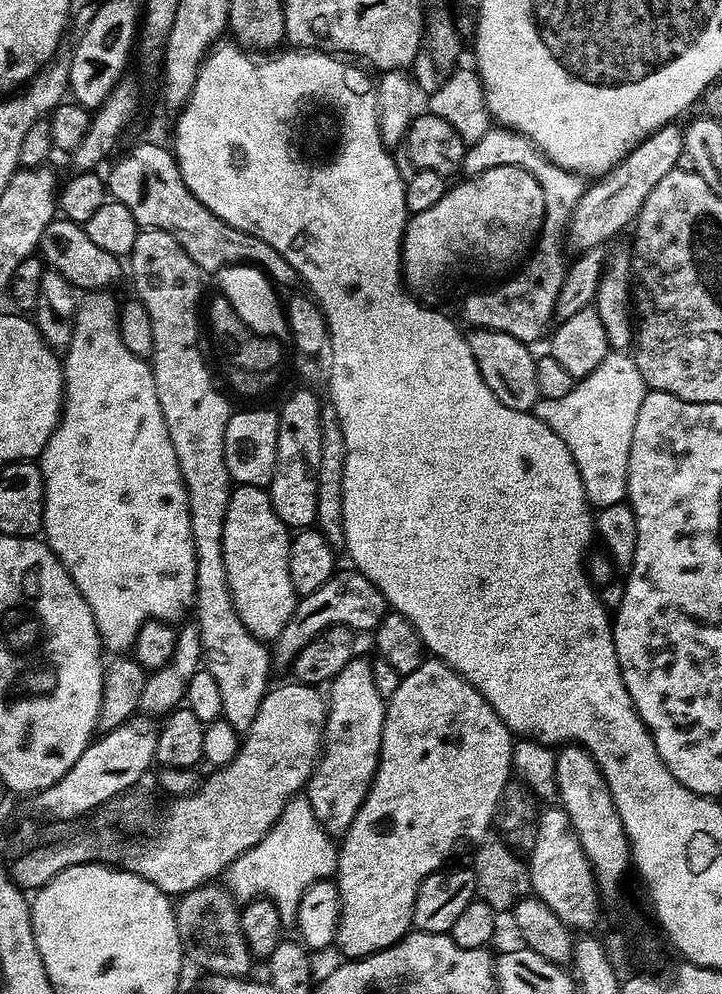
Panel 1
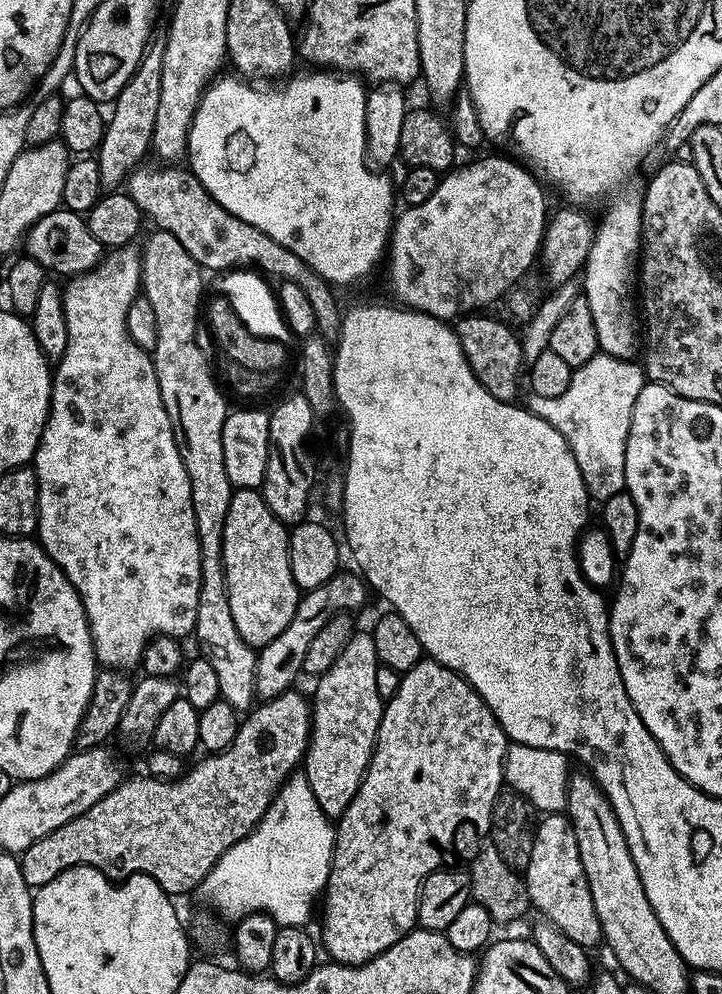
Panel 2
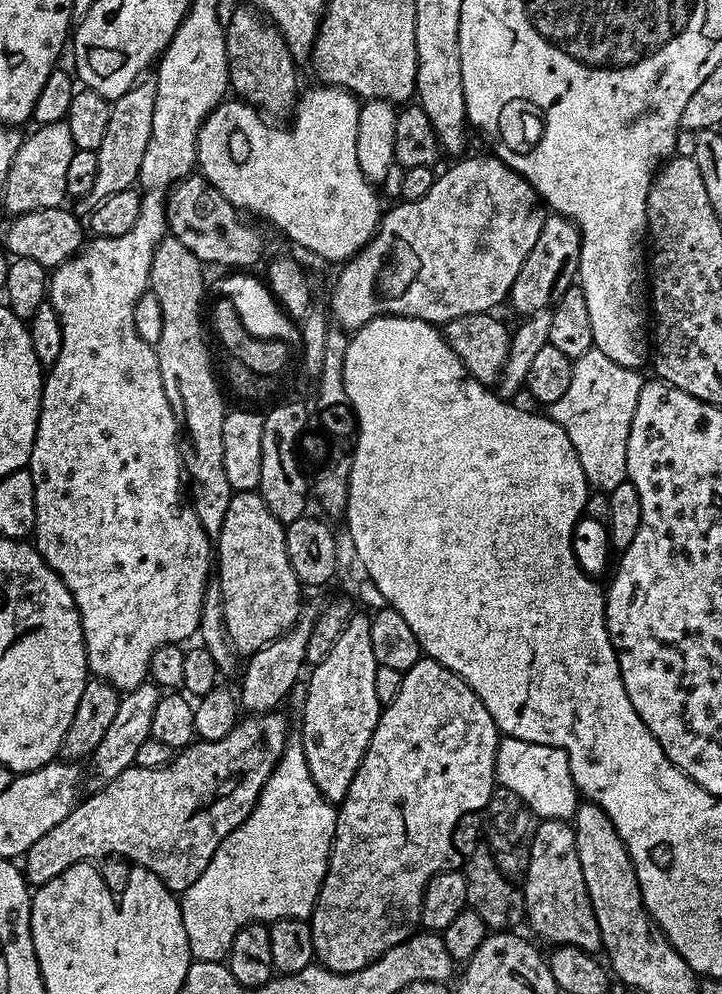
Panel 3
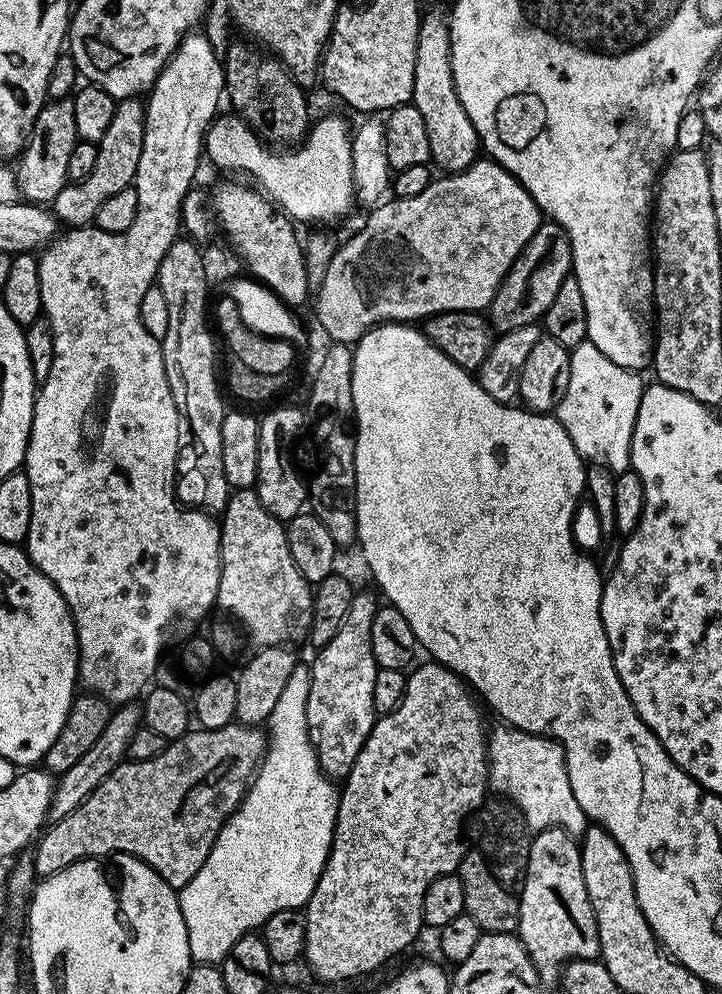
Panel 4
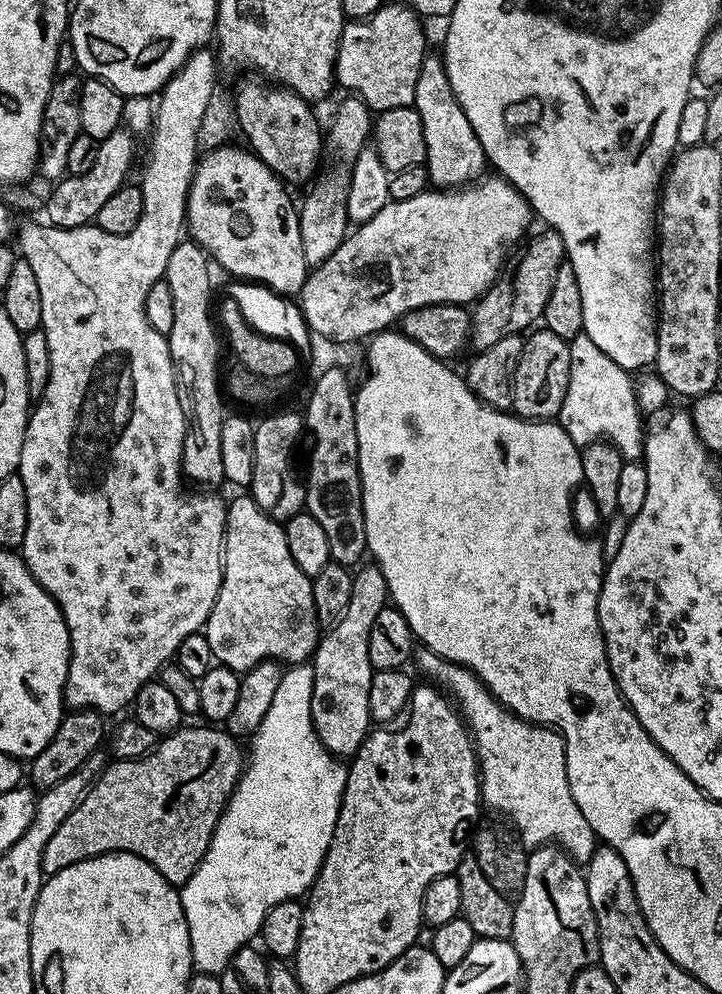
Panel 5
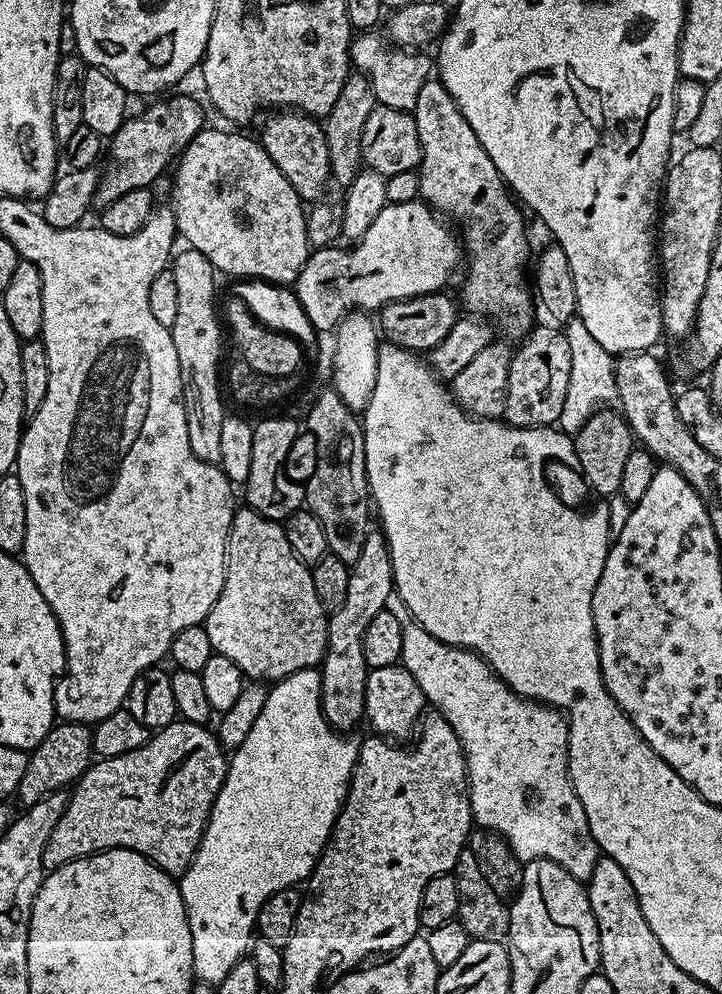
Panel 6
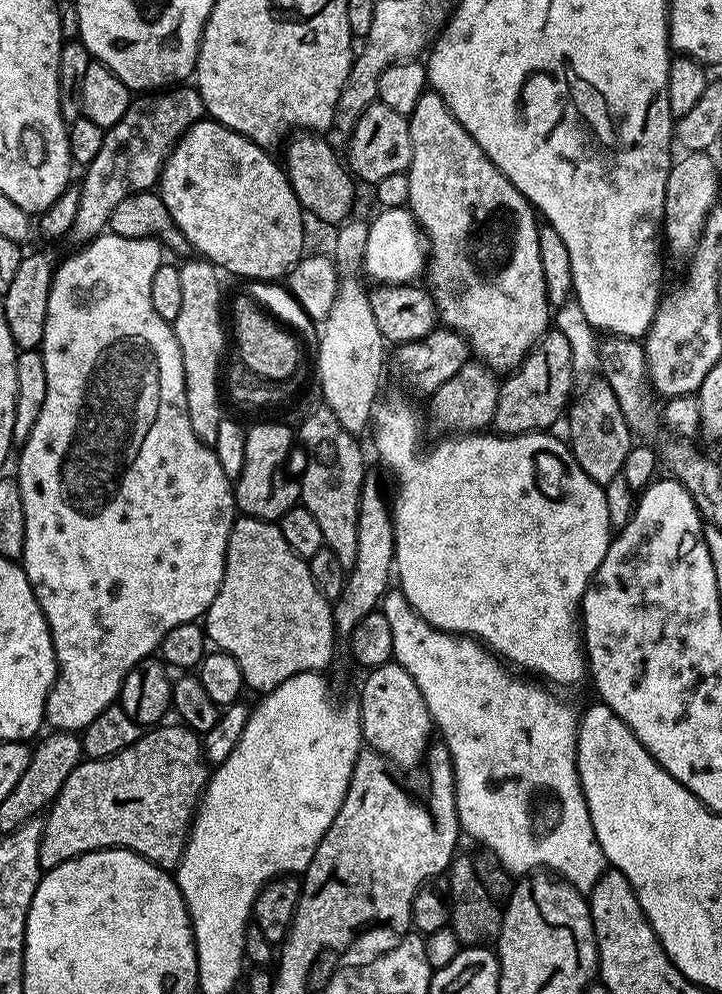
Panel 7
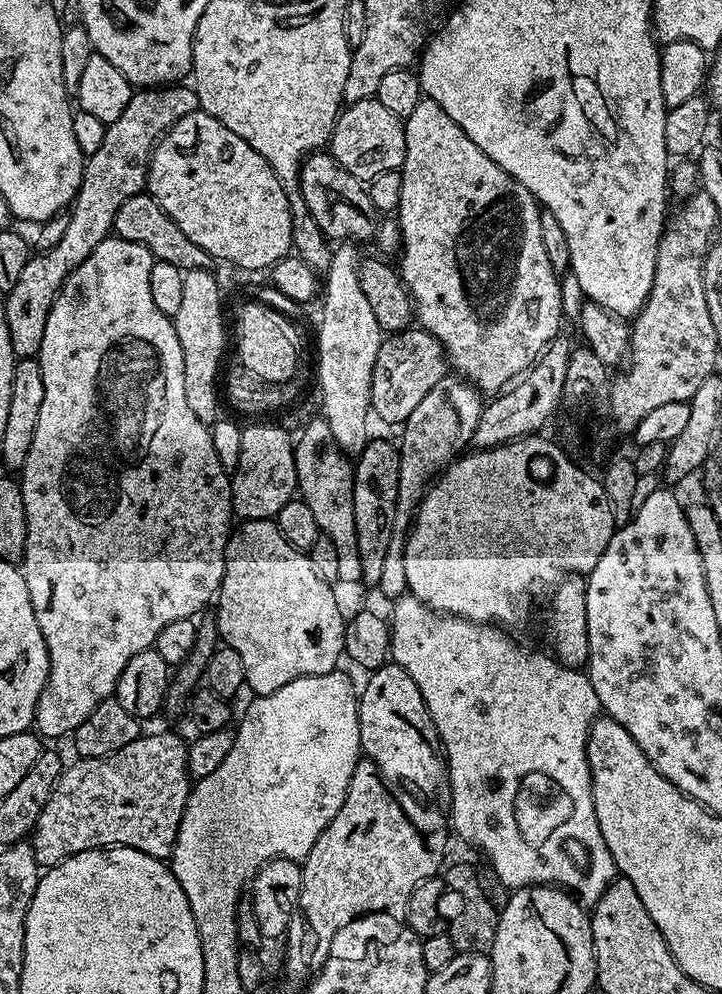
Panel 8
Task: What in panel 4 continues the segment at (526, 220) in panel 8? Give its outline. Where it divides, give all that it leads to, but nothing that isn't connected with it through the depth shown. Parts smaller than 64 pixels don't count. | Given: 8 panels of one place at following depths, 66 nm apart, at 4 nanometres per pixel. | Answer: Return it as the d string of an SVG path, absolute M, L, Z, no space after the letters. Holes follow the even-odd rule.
M425 11L421 15L418 54L414 54L414 94L411 104L418 114L422 114L422 122L426 122L426 130L430 134L431 163L451 174L472 165L478 159L481 147L474 122L470 122L454 86L448 22L449 17L445 13L443 16L440 12Z

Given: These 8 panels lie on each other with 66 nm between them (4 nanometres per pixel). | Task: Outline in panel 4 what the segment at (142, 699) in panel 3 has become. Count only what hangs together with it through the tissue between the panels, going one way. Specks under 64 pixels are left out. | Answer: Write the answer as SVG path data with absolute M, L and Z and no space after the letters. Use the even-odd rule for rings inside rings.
M139 703L122 704L113 711L110 722L106 722L98 742L94 742L94 746L90 746L86 755L74 766L70 766L70 770L59 773L52 795L52 805L48 811L49 821L55 822L69 816L74 809L82 806L82 802L86 802L86 798L90 798L90 794L94 794L94 790L98 790L98 786L102 786L106 778L110 778L116 767L125 763L130 742L134 742L134 734L138 734L141 727L142 708Z

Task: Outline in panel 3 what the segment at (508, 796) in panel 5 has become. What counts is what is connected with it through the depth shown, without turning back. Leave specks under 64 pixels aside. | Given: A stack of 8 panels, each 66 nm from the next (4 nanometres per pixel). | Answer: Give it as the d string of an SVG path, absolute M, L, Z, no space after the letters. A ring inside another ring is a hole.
M504 736L496 751L496 782L506 790L514 790L522 802L540 820L571 821L576 814L578 793L570 770L568 756L562 748L538 742L522 742L522 738Z

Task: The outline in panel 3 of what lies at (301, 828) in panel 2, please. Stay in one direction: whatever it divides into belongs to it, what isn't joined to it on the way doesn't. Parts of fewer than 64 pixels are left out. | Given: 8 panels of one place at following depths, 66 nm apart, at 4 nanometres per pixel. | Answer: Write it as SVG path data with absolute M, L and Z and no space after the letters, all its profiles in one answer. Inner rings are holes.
M289 742L266 786L262 786L262 794L246 822L235 828L222 846L214 850L214 858L210 858L206 870L202 870L199 878L179 897L193 960L223 961L234 942L234 934L247 924L281 920L287 916L299 920L311 917L328 869L328 856L332 853L336 814L337 809L320 793L318 786L314 786L314 778L310 778L304 747L298 742Z

